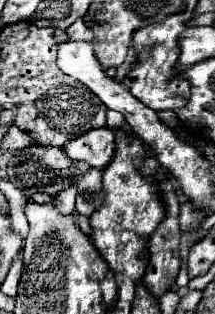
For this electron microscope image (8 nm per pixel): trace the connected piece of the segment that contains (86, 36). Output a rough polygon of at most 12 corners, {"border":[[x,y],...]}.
{"border":[[78,19],[66,29],[71,40],[92,42],[90,27]]}

